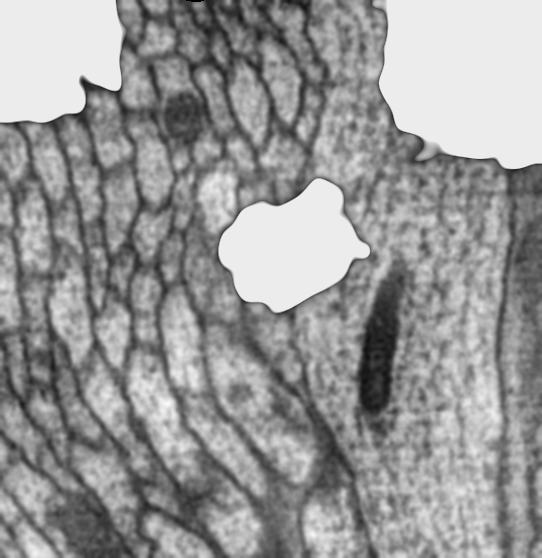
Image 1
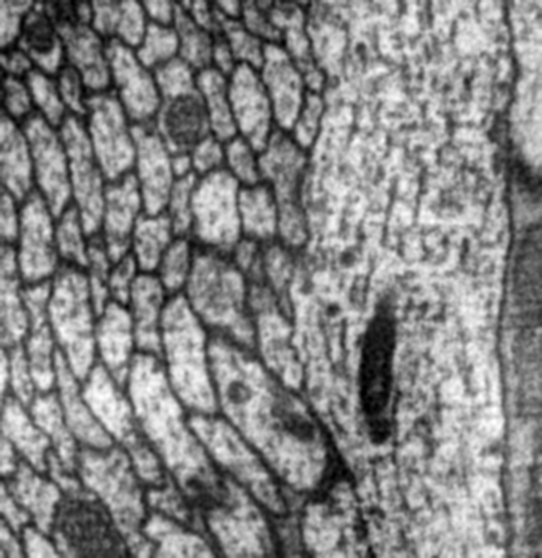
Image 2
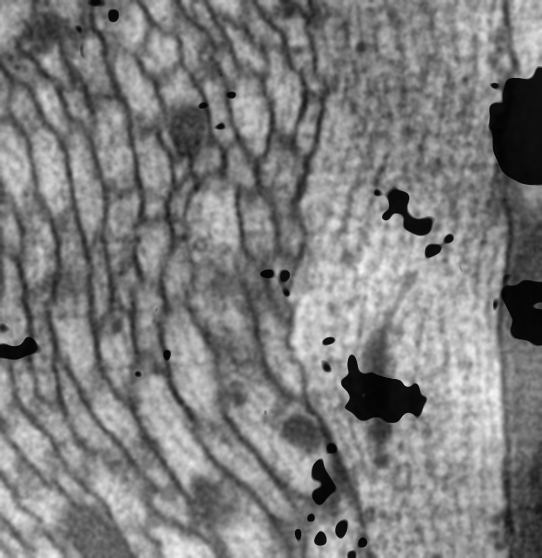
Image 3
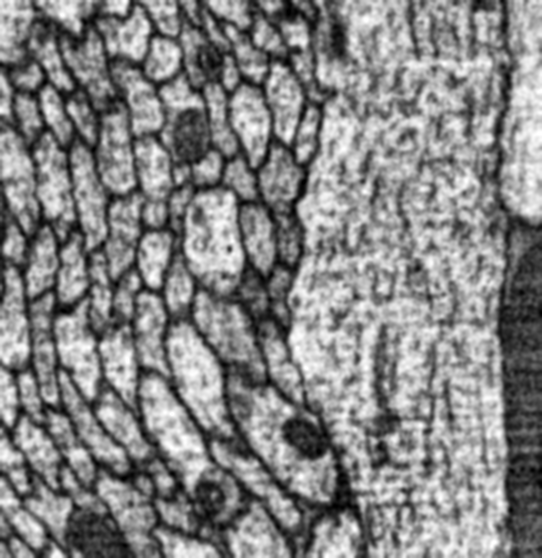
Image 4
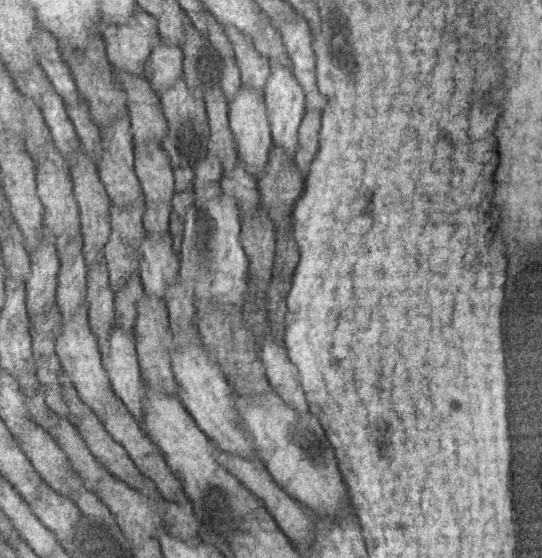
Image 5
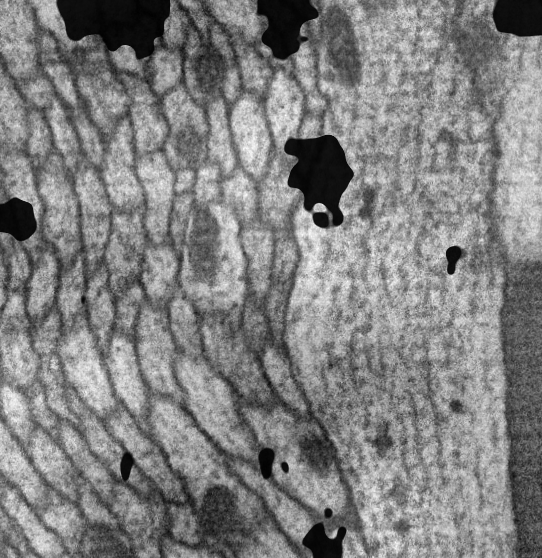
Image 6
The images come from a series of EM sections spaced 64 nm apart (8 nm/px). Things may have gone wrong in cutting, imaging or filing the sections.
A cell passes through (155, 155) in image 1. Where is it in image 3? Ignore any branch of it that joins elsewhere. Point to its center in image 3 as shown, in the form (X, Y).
(155, 174)

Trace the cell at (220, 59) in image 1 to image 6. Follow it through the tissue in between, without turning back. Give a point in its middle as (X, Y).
(232, 91)

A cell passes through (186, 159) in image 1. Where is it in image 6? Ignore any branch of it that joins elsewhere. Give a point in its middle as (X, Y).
(186, 180)

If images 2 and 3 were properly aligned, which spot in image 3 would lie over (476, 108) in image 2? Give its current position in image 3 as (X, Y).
(476, 108)

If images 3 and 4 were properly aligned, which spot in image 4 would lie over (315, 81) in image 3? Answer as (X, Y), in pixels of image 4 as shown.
(315, 81)

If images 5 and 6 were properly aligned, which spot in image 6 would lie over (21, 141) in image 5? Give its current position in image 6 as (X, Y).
(21, 141)

